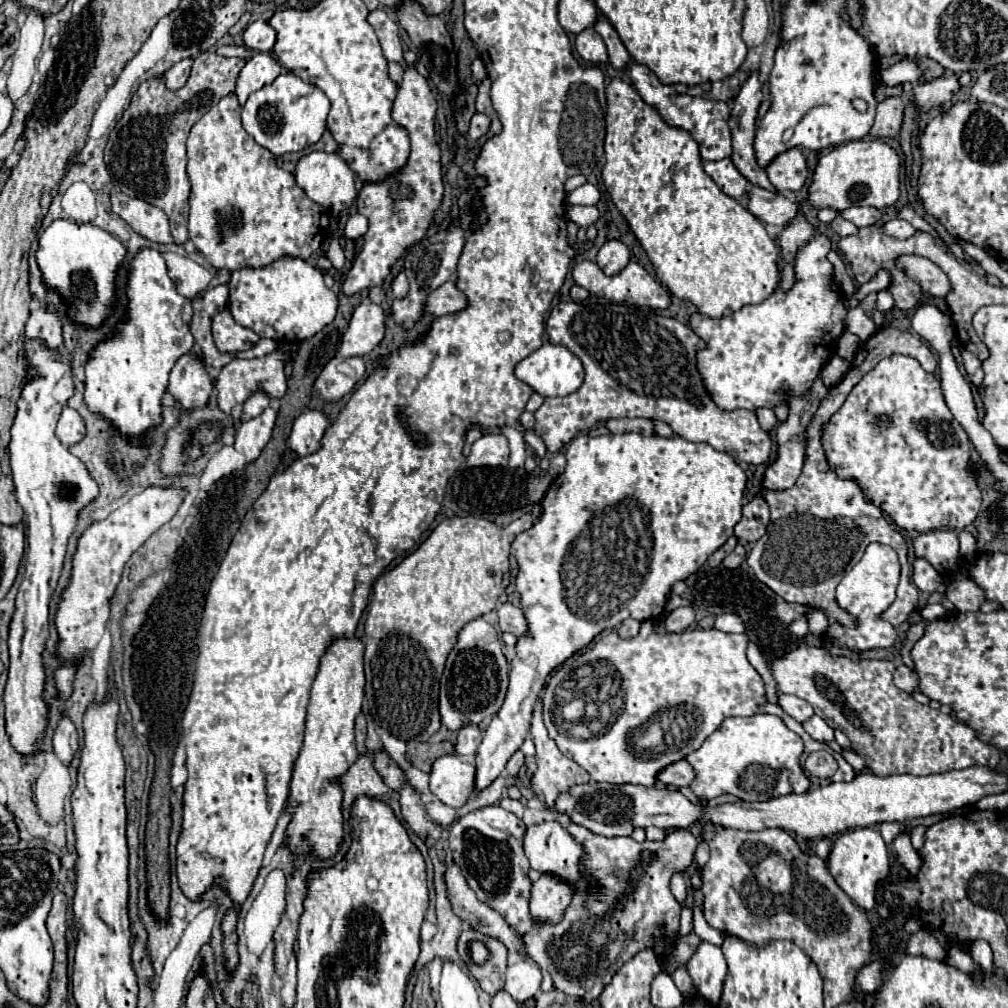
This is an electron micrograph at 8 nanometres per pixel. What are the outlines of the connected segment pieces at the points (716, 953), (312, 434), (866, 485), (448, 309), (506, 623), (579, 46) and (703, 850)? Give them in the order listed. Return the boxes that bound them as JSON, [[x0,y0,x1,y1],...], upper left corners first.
[[687,941,728,1005],[287,411,327,455],[823,355,981,533],[425,281,469,315],[497,603,529,637],[575,29,607,65],[695,843,709,873]]

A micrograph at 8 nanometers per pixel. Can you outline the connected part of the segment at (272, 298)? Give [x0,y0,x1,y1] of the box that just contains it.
[229,257,337,341]

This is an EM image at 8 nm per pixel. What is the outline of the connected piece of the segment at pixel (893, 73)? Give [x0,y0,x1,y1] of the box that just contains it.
[881,59,921,85]

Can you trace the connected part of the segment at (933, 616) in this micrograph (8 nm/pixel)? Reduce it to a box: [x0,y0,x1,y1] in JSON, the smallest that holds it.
[921,603,945,621]

